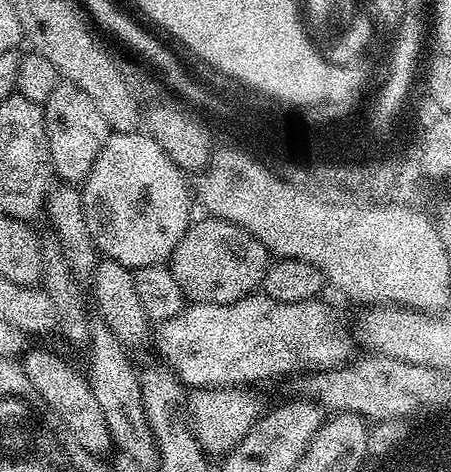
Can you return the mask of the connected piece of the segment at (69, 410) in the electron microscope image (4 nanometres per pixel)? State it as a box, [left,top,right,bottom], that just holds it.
[22,349,114,456]

